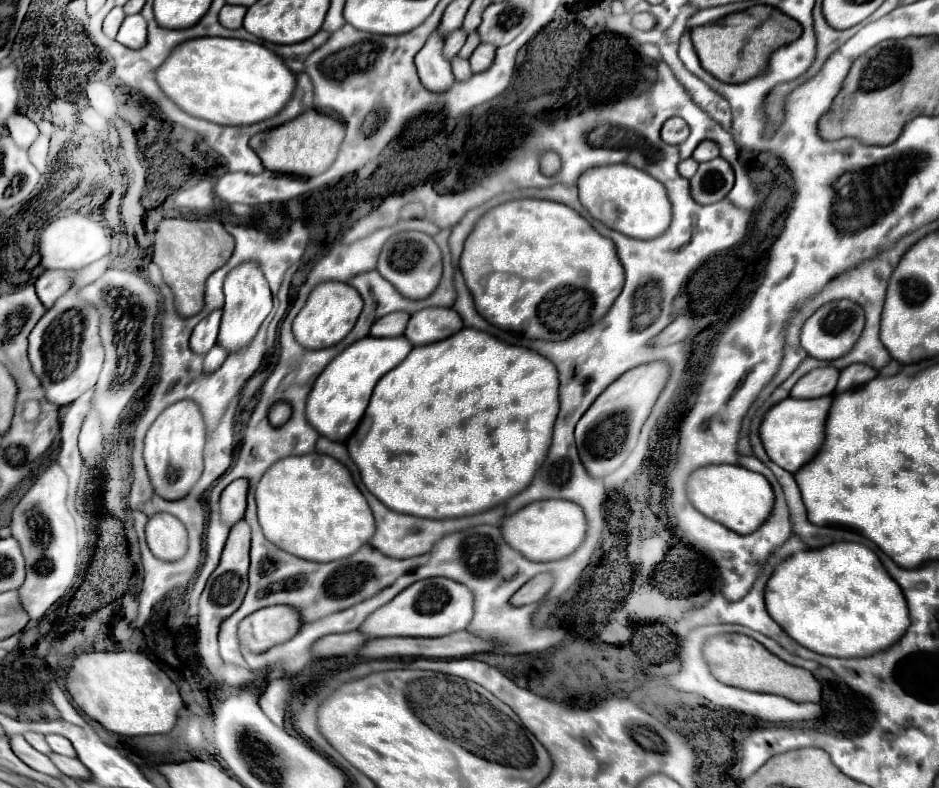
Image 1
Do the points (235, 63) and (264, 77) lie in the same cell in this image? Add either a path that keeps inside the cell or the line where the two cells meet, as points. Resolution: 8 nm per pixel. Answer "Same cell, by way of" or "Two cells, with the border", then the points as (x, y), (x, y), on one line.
Same cell, by way of (248, 76)

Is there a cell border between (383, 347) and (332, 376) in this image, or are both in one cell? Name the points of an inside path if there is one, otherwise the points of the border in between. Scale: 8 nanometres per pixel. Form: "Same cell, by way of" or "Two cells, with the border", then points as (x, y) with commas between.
Same cell, by way of (353, 368)

